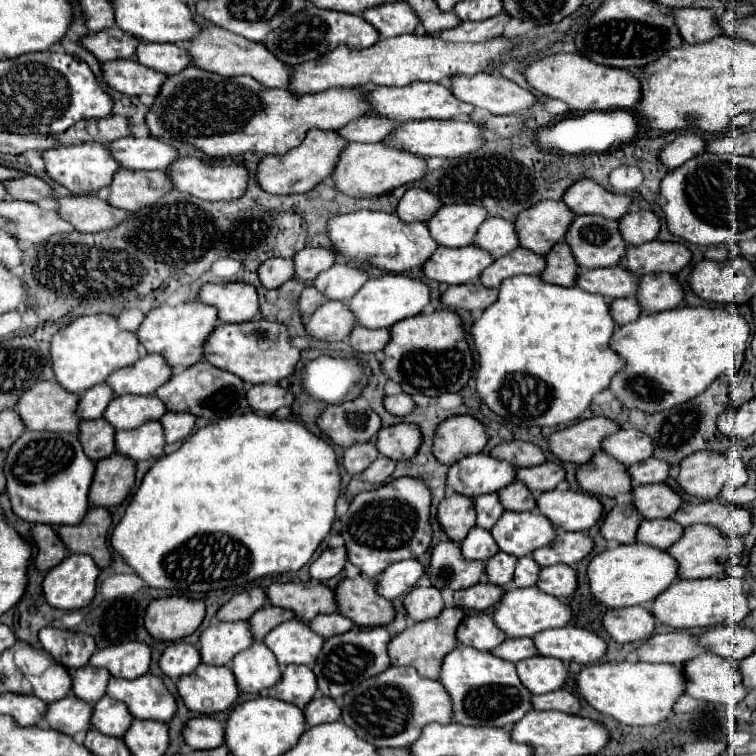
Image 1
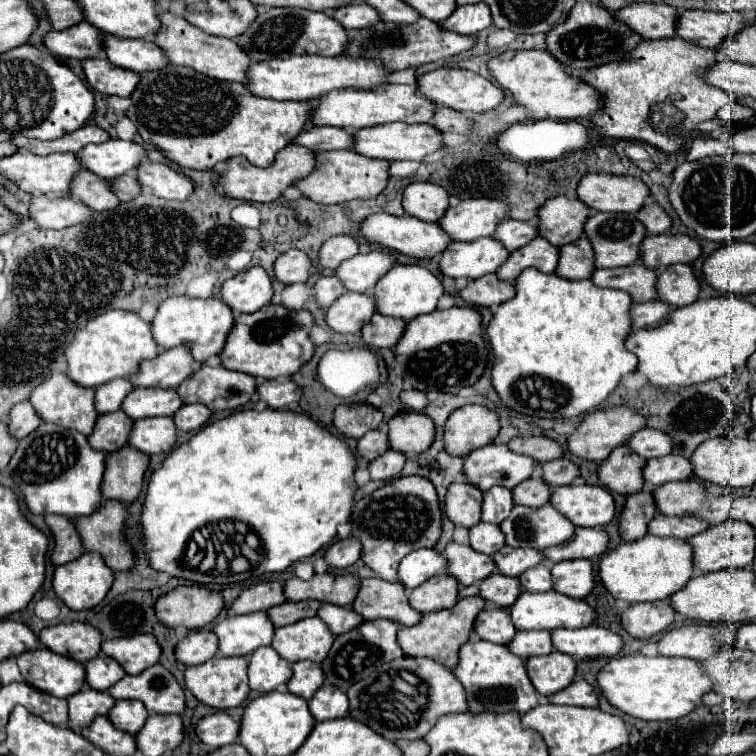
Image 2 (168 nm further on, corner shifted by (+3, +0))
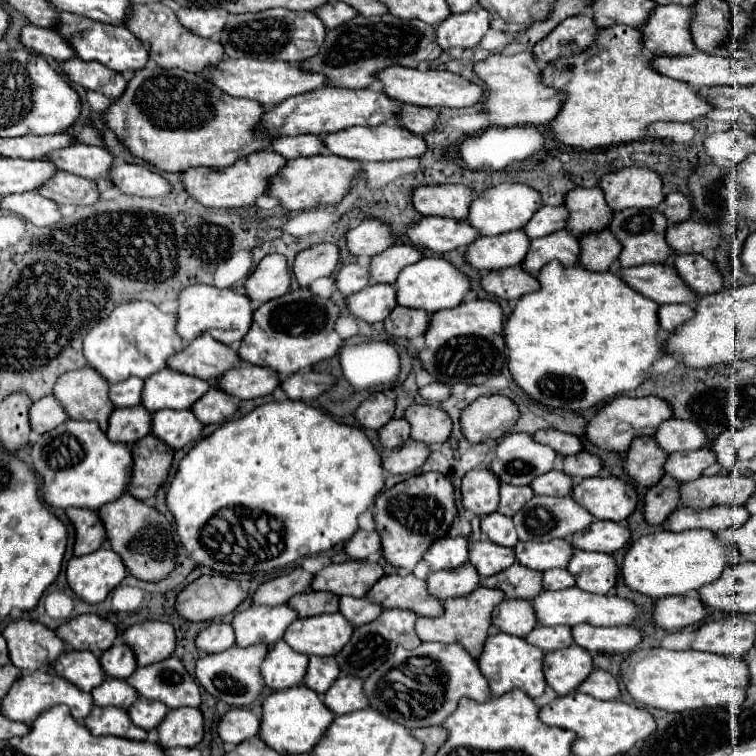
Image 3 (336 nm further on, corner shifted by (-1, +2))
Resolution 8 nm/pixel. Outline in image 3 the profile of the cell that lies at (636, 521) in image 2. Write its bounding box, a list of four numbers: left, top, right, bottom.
[644,475,680,525]

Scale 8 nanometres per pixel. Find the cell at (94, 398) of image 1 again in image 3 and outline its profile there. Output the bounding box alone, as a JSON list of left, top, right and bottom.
[110,377,144,407]

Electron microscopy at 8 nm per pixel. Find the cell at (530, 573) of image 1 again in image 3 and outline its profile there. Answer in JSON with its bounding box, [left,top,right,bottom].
[544,569,576,589]

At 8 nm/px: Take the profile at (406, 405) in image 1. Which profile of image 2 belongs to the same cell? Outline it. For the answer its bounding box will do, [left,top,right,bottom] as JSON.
[400,389,428,411]

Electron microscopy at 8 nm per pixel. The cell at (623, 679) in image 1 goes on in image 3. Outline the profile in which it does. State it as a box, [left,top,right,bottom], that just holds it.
[622,647,750,711]

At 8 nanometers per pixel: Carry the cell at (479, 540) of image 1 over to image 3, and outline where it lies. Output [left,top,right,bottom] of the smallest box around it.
[482,513,518,547]

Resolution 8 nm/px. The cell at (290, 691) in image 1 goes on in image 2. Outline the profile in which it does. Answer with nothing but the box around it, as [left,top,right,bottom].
[286,661,324,701]

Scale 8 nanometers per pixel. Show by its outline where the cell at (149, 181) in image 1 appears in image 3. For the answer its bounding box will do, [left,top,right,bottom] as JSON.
[38,171,100,205]

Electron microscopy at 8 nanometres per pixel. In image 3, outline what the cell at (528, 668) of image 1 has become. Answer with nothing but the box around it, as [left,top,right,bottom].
[544,645,592,695]

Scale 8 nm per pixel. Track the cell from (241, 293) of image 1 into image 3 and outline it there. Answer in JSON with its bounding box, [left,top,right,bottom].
[246,253,292,303]

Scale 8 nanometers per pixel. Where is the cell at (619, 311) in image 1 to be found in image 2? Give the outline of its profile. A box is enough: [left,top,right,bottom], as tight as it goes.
[630,301,670,329]

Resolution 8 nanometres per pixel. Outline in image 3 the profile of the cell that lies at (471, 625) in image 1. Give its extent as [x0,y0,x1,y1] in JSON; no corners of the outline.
[492,599,536,637]

